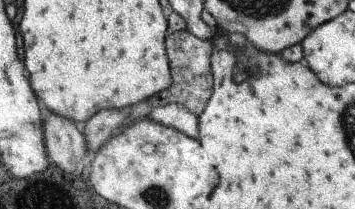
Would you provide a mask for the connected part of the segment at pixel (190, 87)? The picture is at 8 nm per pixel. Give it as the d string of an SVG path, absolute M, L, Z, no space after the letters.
M175 31L165 39L165 48L171 67L172 81L168 89L154 94L150 99L152 107L160 107L168 104L180 104L188 108L197 117L204 111L211 96L211 53L213 45L211 40L203 40L190 31Z

